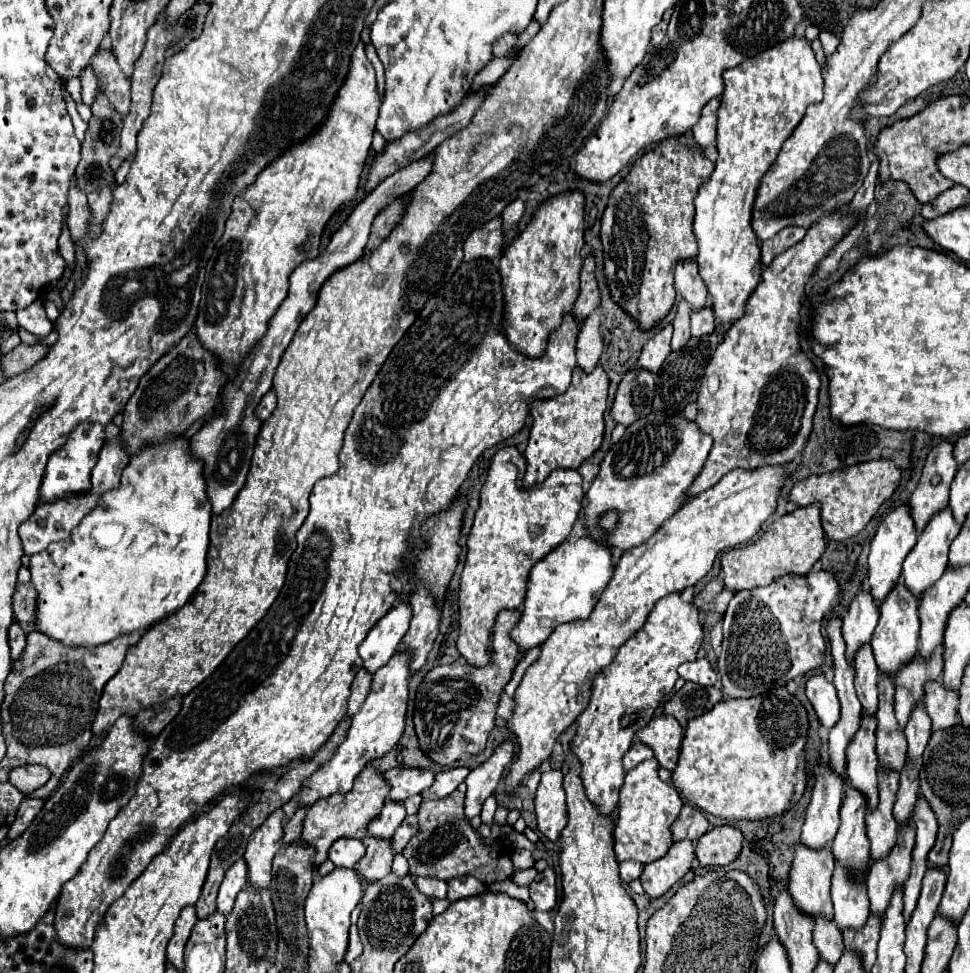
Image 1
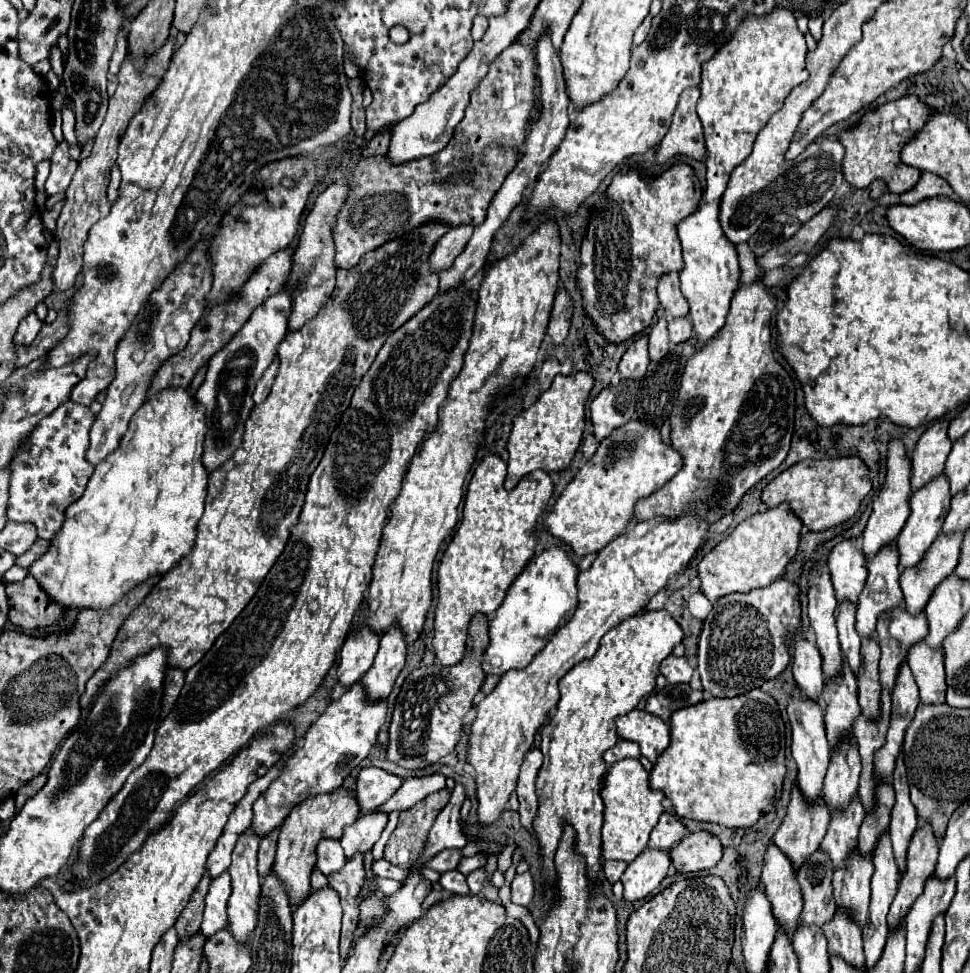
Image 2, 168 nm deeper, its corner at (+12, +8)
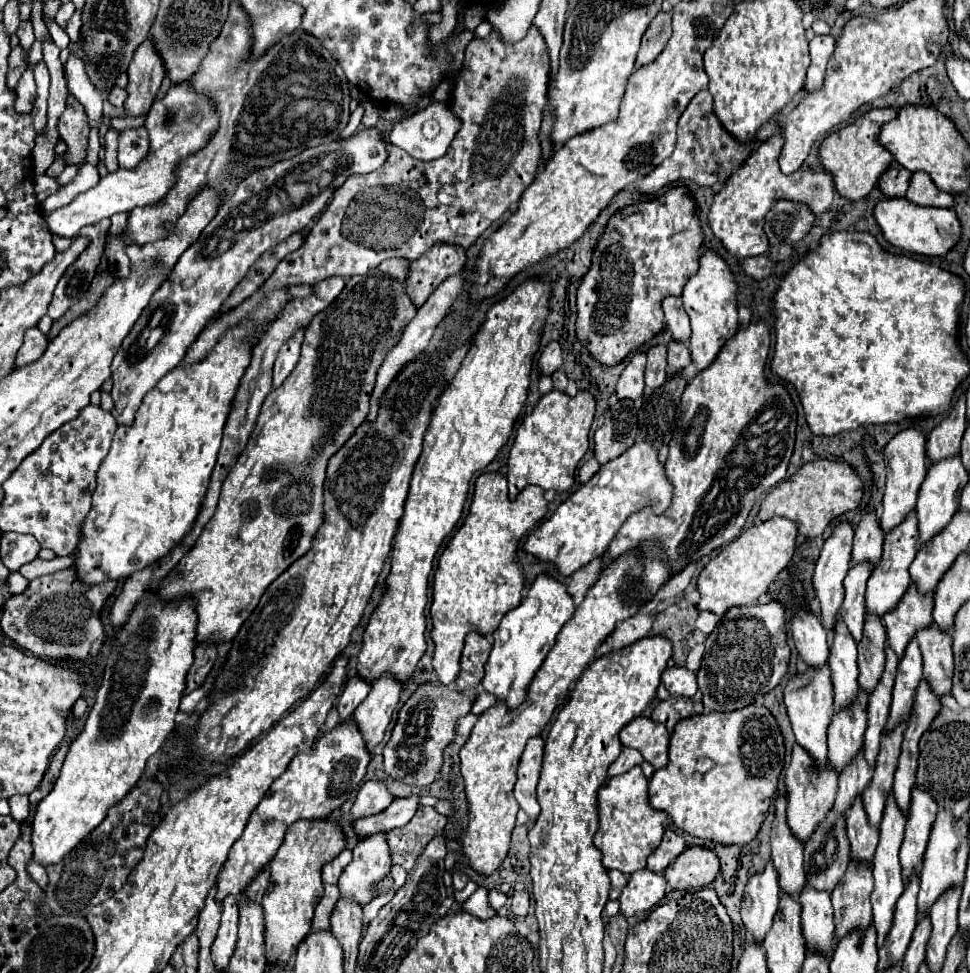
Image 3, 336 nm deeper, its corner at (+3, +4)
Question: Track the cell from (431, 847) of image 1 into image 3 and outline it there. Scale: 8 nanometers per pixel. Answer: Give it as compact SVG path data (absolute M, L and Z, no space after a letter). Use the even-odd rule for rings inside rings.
M419 807L415 817L405 827L389 831L387 843L391 847L393 863L411 871L427 843L445 827L445 821L447 817L437 813L435 807Z

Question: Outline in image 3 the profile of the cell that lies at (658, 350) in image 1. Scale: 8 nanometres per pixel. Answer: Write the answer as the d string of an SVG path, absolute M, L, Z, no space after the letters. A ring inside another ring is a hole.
M635 353L629 365L623 369L619 383L617 383L617 397L619 399L639 399L645 389L645 353Z

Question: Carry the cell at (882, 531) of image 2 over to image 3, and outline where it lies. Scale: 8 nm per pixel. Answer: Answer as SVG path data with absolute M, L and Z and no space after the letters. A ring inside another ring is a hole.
M903 429L899 431L885 447L885 465L887 465L887 487L883 495L883 513L881 513L881 529L891 531L895 529L907 513L915 511L917 491L925 479L927 465L925 465L925 437L917 429Z

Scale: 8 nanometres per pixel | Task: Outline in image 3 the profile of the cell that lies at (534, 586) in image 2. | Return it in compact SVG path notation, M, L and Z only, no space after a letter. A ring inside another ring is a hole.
M541 573L533 581L527 597L515 609L505 613L501 625L493 633L495 643L489 661L485 663L485 677L481 681L483 687L497 699L505 701L509 707L517 707L519 703L523 703L533 675L543 665L547 653L555 645L557 633L573 617L573 613L575 603L567 591L567 585L559 583L549 573Z

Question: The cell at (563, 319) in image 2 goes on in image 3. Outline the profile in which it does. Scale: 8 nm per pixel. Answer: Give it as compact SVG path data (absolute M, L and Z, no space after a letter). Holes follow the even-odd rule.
M549 343L543 351L543 357L539 359L539 369L543 375L551 375L563 365L563 349L559 343Z

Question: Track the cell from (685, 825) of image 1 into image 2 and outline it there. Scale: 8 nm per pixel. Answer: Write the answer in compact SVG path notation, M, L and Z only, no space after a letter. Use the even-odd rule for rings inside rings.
M662 813L658 825L650 833L650 849L660 849L660 851L670 851L682 837L686 837L686 827L682 821L672 815L672 813Z

